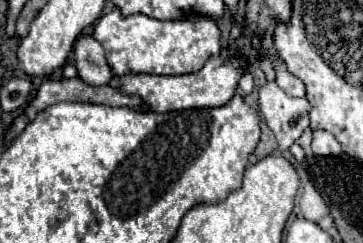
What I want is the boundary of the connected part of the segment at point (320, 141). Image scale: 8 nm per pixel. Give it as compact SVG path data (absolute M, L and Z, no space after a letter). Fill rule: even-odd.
M313 131L311 149L319 157L329 157L329 155L337 157L337 155L343 155L343 149L337 143L337 139L331 133L327 133L327 131Z

